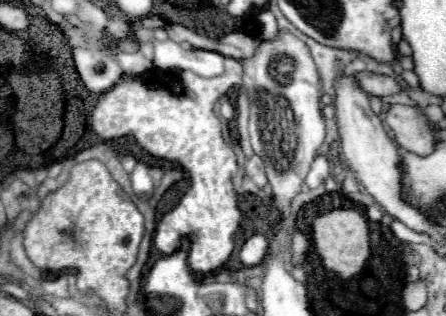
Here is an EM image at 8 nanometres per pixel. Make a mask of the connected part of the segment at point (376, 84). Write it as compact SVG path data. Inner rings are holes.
M363 71L363 73L357 73L353 75L357 85L369 93L369 95L377 95L377 97L385 97L385 95L393 95L397 91L401 91L399 83L391 77L385 77L385 75L377 75L377 73L369 73L369 71Z

